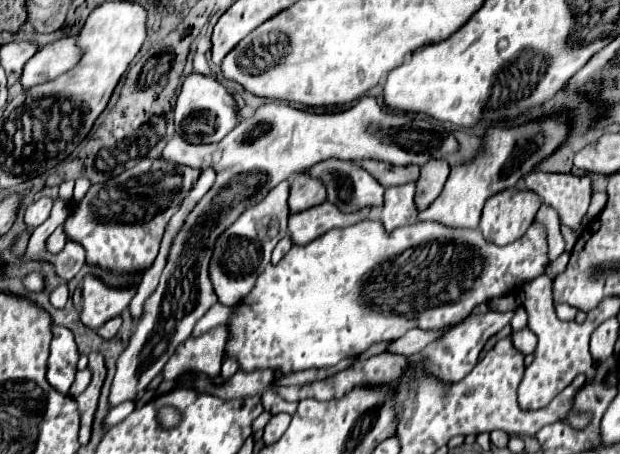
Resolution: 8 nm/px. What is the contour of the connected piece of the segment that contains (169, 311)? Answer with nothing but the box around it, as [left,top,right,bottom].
[109,95,457,407]

